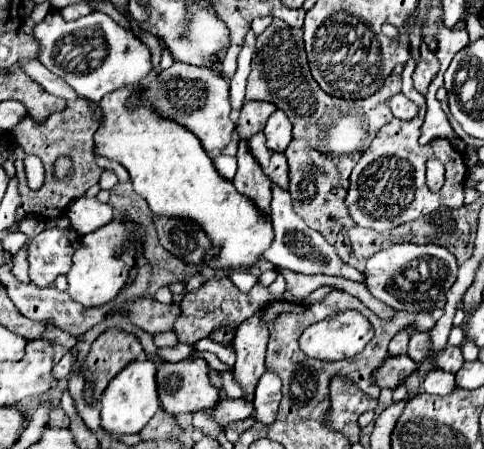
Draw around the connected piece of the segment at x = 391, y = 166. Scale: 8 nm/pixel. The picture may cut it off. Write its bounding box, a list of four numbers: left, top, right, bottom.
[345,55,467,231]

